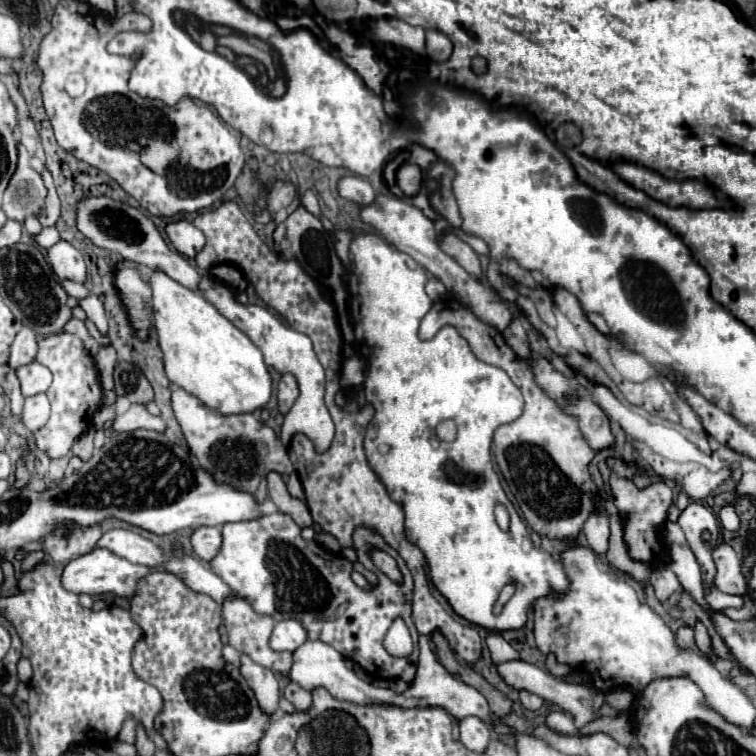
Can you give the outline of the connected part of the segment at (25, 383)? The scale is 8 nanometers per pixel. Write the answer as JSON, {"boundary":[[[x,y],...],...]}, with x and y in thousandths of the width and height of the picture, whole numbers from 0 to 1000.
{"boundary":[[[38,480],[25,485],[22,499],[28,504],[28,517],[33,525],[57,520],[67,509],[67,491],[52,480]]]}

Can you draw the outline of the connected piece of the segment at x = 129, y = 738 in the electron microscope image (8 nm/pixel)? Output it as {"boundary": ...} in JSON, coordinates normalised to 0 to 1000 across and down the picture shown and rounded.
{"boundary":[[[168,951],[165,959],[163,959],[163,964],[160,964],[160,970],[155,972],[155,978],[163,980],[163,983],[176,983],[179,980],[179,962],[181,962],[179,954]]]}

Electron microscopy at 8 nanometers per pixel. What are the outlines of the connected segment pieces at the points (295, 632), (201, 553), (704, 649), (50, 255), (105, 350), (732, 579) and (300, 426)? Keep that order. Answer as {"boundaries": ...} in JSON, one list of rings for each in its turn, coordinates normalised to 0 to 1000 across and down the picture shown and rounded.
{"boundaries":[[[[369,821],[361,829],[361,837],[356,843],[356,856],[361,861],[390,861],[401,848],[406,848],[406,837],[396,821]]],[[[263,697],[253,708],[253,721],[255,721],[258,734],[274,745],[279,739],[284,739],[284,734],[292,726],[292,718],[295,718],[295,713],[292,713],[290,697]]],[[[922,821],[919,824],[919,851],[930,866],[943,866],[943,853],[940,853],[940,840],[935,837],[935,829]]],[[[75,319],[62,329],[62,345],[78,369],[94,369],[102,374],[112,372],[112,345],[104,329],[89,319]]],[[[147,456],[142,459],[131,459],[128,470],[123,472],[126,475],[126,485],[131,491],[131,501],[134,501],[134,509],[139,517],[147,517],[149,515],[149,491],[155,485],[155,467]]],[[[962,718],[951,721],[943,731],[943,739],[948,747],[948,761],[946,761],[948,779],[956,784],[964,784],[964,787],[980,787],[980,790],[988,787],[991,774],[980,755],[980,739],[967,726],[967,721],[962,721]]],[[[266,364],[266,372],[263,372],[263,385],[266,390],[282,401],[287,406],[287,411],[300,419],[316,438],[321,438],[348,467],[351,472],[351,480],[364,485],[369,493],[388,493],[396,504],[396,515],[398,515],[398,522],[396,528],[390,530],[390,536],[385,538],[385,544],[377,549],[377,557],[374,557],[374,567],[372,567],[372,583],[380,589],[382,586],[382,578],[388,573],[403,573],[406,578],[411,578],[411,583],[417,583],[417,591],[419,594],[433,594],[433,589],[438,589],[440,583],[440,554],[430,538],[430,530],[427,530],[427,520],[430,520],[430,493],[427,493],[427,485],[414,464],[414,456],[411,456],[411,448],[380,430],[374,430],[361,414],[356,414],[351,406],[343,406],[343,403],[321,403],[311,396],[311,390],[290,372],[274,366],[274,364]]]]}

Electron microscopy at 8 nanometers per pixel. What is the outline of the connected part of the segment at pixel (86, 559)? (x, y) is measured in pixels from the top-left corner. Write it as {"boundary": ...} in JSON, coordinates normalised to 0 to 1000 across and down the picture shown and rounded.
{"boundary":[[[123,726],[120,731],[102,737],[99,742],[91,742],[83,755],[83,776],[94,784],[115,784],[115,787],[139,787],[152,784],[157,790],[173,792],[181,784],[181,774],[187,766],[192,766],[200,758],[192,747],[171,745],[168,739],[147,731],[144,726]]]}

